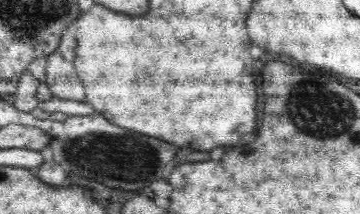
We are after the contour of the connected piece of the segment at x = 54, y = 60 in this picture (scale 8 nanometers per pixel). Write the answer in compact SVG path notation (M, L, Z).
M58 50L47 57L46 84L53 97L69 101L86 101L82 80L76 75L74 64Z

